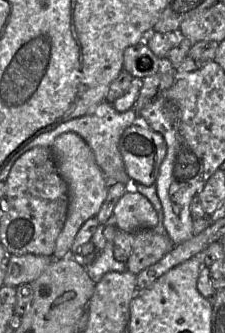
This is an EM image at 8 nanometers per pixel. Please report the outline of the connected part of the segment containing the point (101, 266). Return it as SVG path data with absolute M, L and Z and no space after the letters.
M112 215L105 223L100 224L90 239L94 244L94 251L99 252L94 261L90 265L86 266L89 277L95 283L108 272L124 272L127 270L125 262L117 261L114 258L113 240L111 240L110 243L107 243L103 234L104 229L109 225L109 222L113 220L115 220L114 215Z

